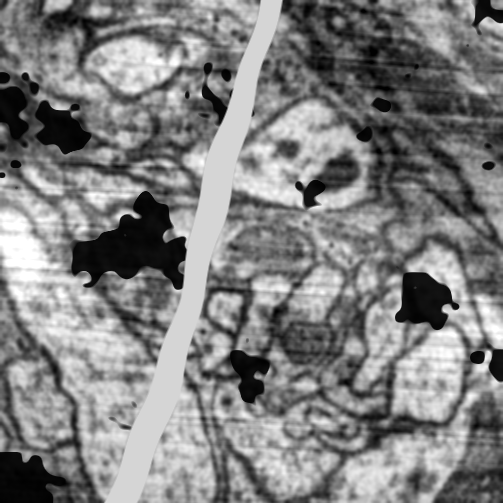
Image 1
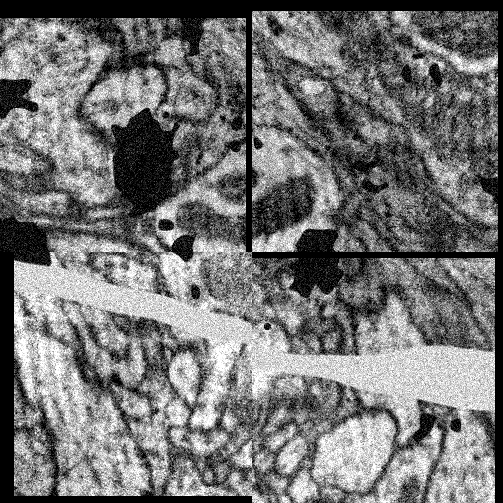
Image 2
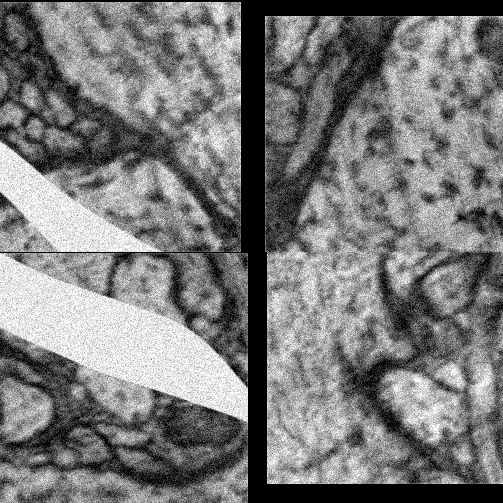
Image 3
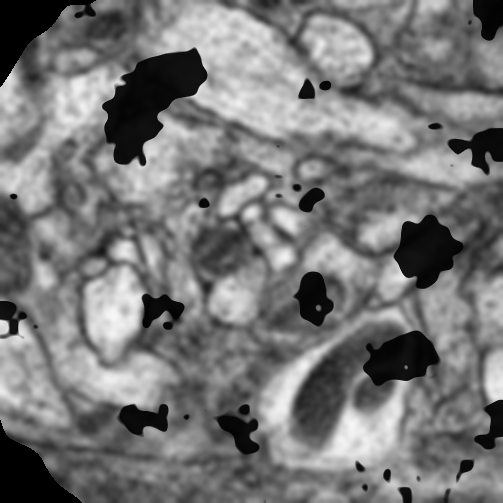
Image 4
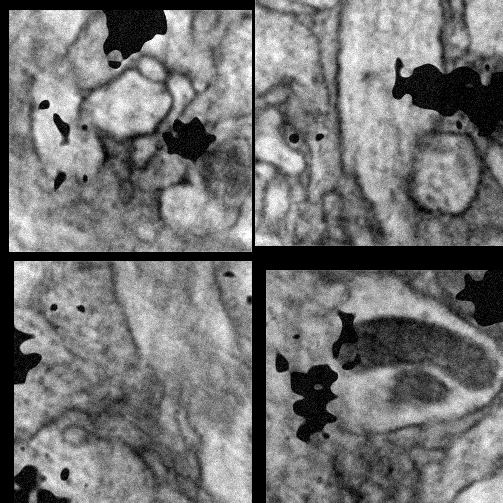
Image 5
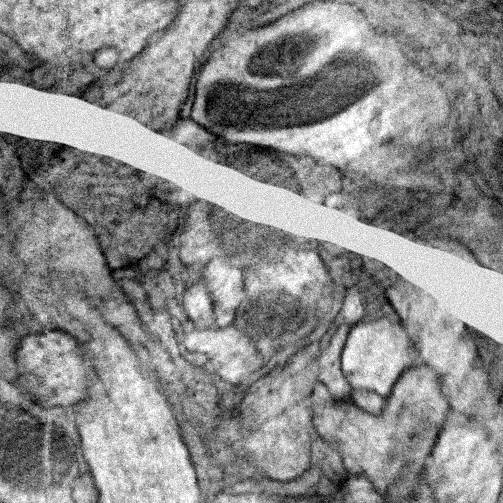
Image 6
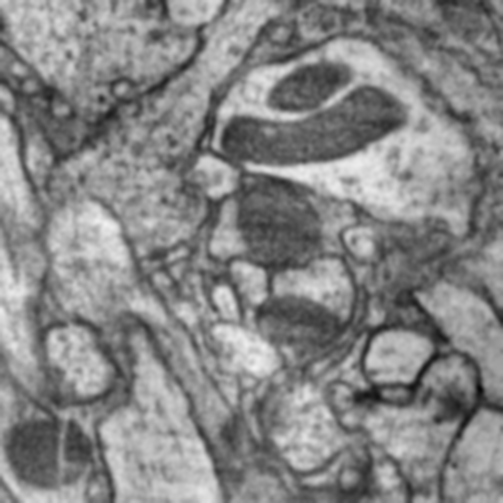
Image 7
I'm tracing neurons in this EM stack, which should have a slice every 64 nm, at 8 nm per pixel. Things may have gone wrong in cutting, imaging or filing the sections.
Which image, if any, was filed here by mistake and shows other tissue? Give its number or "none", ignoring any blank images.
3

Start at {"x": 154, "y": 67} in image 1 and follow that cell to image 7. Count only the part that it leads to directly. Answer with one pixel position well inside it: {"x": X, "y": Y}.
{"x": 193, "y": 0}

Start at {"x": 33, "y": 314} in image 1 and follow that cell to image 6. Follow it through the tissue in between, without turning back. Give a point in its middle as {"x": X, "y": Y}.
{"x": 132, "y": 440}

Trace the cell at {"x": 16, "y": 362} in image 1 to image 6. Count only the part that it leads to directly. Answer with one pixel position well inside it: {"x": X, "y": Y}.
{"x": 57, "y": 364}

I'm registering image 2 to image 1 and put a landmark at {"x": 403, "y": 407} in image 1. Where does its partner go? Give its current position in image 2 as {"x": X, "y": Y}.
{"x": 330, "y": 478}

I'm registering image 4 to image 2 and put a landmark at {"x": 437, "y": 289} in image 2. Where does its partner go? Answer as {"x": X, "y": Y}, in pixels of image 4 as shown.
{"x": 148, "y": 452}

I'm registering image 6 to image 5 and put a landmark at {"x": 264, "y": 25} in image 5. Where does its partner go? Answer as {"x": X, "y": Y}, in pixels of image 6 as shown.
{"x": 265, "y": 460}

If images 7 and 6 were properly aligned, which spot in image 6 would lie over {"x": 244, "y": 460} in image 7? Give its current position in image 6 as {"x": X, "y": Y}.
{"x": 224, "y": 469}

